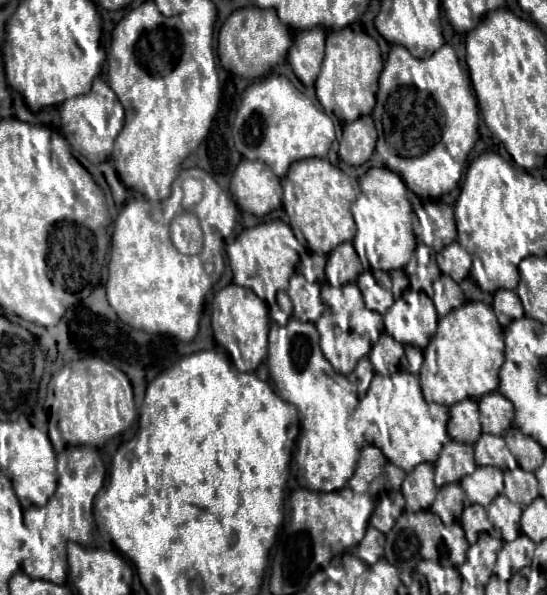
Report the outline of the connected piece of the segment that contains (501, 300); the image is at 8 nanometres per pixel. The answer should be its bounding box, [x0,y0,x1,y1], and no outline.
[492,289,524,327]

